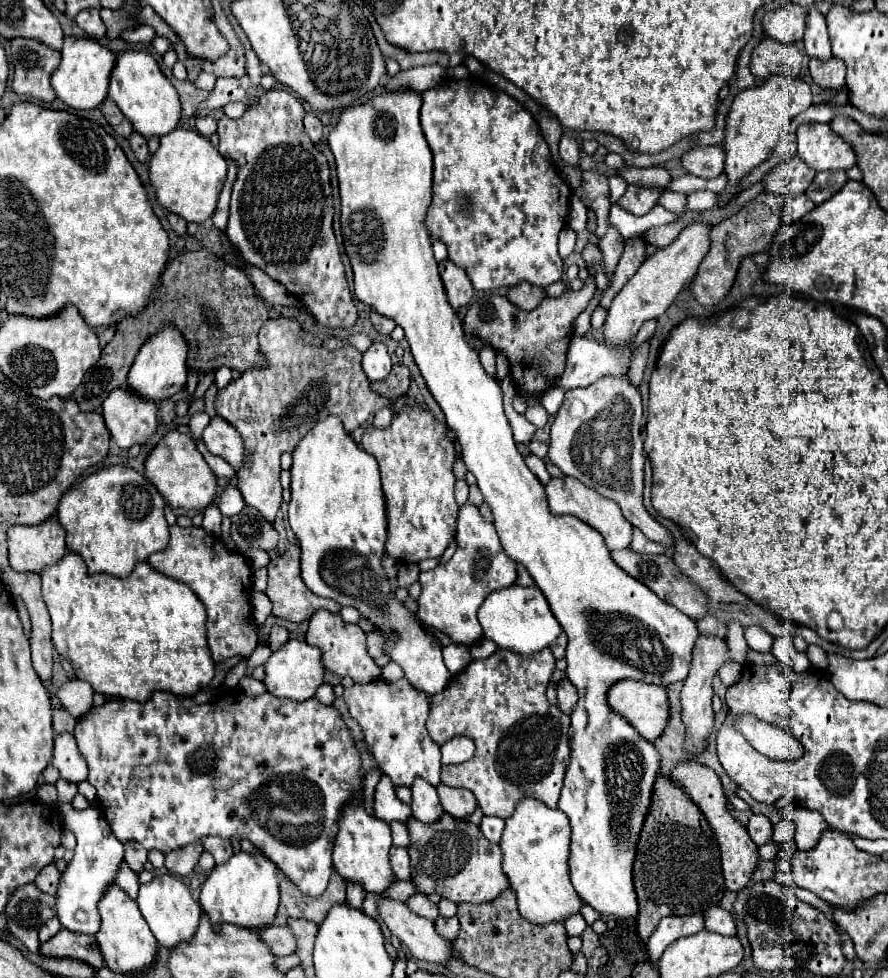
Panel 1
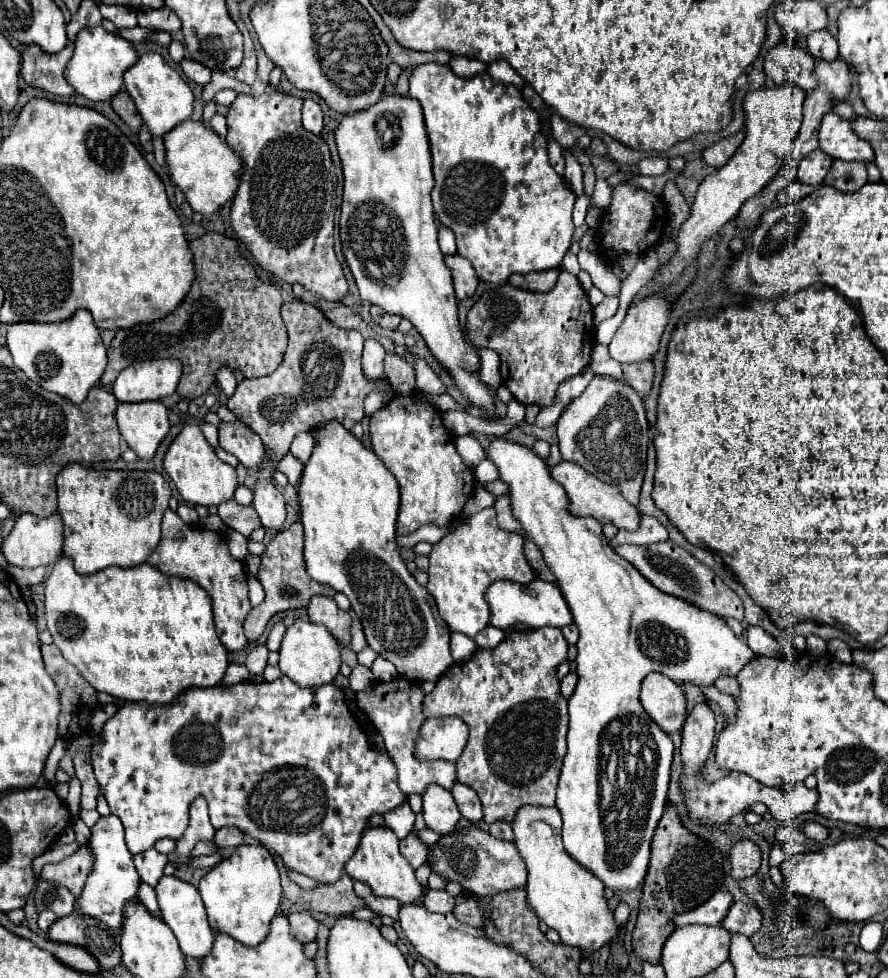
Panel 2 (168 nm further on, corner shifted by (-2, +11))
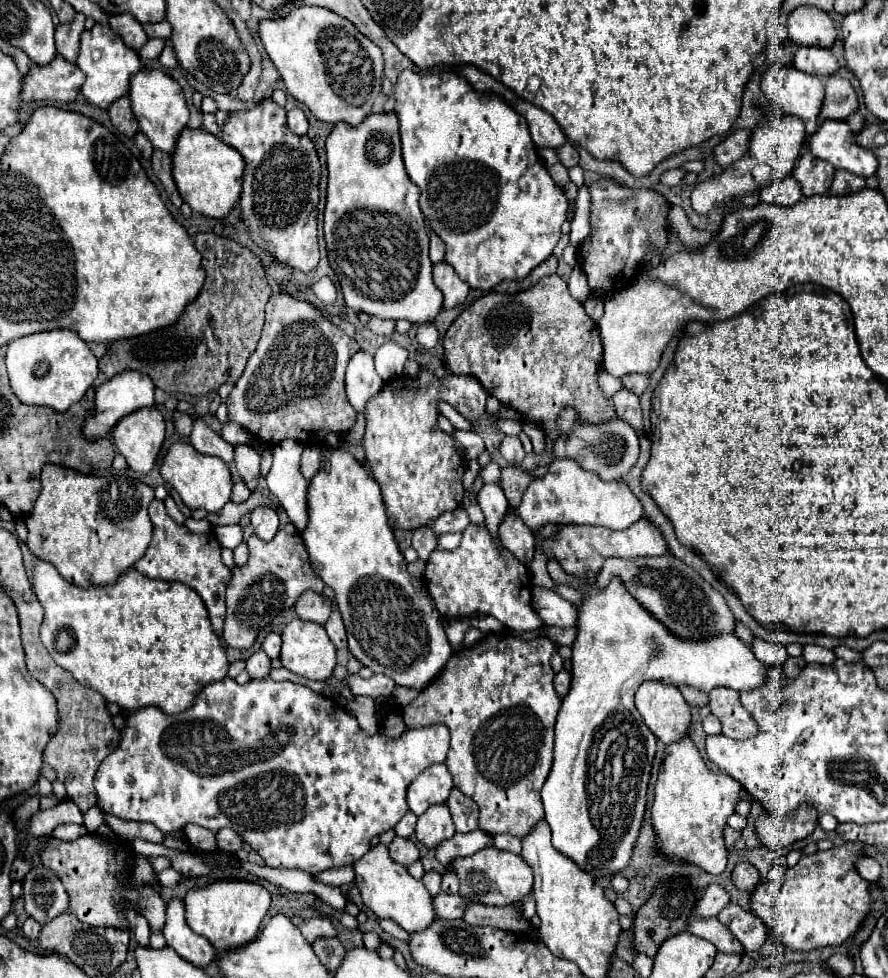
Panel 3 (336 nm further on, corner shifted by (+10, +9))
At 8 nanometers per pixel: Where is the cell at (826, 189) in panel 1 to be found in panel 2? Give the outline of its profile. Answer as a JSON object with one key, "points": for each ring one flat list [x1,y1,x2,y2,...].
{"points":[[839,159,833,161,833,165,821,185,827,185,827,183,843,193,853,193,853,191,861,189,867,183,865,163,847,163,847,161,839,161]]}

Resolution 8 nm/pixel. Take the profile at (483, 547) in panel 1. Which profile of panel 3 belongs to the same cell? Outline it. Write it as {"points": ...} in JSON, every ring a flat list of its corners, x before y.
{"points":[[467,525,457,549,451,553,431,553,425,569,425,585,443,617,485,613,517,631,543,627,531,607,531,579,527,575,527,567,503,549,503,545,491,541,487,527]]}

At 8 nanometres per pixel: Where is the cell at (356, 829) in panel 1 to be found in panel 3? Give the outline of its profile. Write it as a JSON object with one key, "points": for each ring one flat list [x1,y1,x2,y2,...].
{"points":[[377,845,369,849,357,863,353,863,355,869,355,885,361,891,363,903,379,917,379,919,391,919,407,933,417,933,429,927,437,919,437,913,433,909,433,897,427,893,425,885,417,879,413,879,405,867,397,865,389,857,389,849,385,845]]}

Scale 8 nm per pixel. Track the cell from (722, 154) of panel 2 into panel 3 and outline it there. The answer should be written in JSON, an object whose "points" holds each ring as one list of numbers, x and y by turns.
{"points":[[737,129,735,133,731,133,721,145,715,147,717,163,721,167,729,167,731,163,735,163,739,157,747,153,749,141,751,141,751,131,747,129]]}

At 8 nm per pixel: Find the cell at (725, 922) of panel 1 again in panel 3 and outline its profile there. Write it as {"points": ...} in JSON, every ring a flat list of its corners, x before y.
{"points":[[729,903,719,915,717,919,729,927,729,931,739,939,739,943,743,945,745,953,753,953,757,951,763,943,765,943,765,935,767,935,767,927,763,925,761,919,757,919,753,913,741,909,735,903]]}

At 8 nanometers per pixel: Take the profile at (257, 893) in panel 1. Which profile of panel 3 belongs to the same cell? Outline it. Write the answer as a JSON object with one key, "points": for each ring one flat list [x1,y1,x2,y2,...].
{"points":[[215,881,203,889,193,889,185,897,187,925,207,937,217,951,231,951,253,941,263,917,271,905,269,891,259,883,249,881]]}

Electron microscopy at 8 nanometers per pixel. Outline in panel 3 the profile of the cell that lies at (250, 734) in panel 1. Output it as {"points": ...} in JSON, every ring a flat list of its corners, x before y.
{"points":[[225,677,217,683,203,687,201,693,195,699,195,705,189,711,175,715,165,715,157,707,145,707,139,711,133,711,127,715,127,729,121,733,121,741,117,745,117,751,113,751,99,767,95,775,95,789,97,789,97,805,119,819,129,821,141,821,141,823,153,823,163,833,181,831,187,823,201,825,211,831,219,831,223,827,233,829,239,833,251,847,257,851,267,867,285,867,285,869,303,869,311,875,317,875,325,869,335,869,343,865,353,865,357,859,369,851,369,841,375,835,381,835,395,827,397,821,409,811,405,793,409,783,417,779,421,771,425,771,433,763,443,763,449,751,449,729,445,725,433,725,433,727,421,727,421,729,409,729,399,739,381,735,379,731,375,735,365,735,365,731,359,727,357,719,349,715,343,707,335,705,333,699,311,691,309,687,293,681,273,681,267,679,251,679,245,685,235,683,231,677]]}

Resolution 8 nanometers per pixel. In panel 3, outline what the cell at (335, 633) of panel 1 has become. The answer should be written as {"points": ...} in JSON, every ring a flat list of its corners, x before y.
{"points":[[303,591,295,603,295,613,305,621,315,621,325,625,331,615,331,599,315,591]]}

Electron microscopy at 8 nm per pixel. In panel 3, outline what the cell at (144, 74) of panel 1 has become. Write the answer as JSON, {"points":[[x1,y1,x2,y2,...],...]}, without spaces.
{"points":[[157,69,141,71,141,73,133,75,133,79,131,79,129,99,131,99,133,113,139,121,139,127,149,137,153,147,161,149,165,153,173,153,181,131,189,123,189,109,187,109,187,101,185,101,185,95,183,95,183,89,179,87,179,83,175,79,171,79,167,73,157,71]]}

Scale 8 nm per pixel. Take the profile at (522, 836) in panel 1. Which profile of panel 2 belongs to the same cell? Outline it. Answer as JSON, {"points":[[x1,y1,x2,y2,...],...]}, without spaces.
{"points":[[523,805,513,819,513,843,527,865,527,901,539,921,555,929,565,945,597,951,617,935,617,923,603,897,601,881,575,863,561,843,561,813,557,807]]}

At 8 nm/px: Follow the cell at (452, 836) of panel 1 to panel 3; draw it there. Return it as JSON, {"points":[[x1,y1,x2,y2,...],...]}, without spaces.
{"points":[[485,847,471,857,457,859,451,863,449,869,453,869,459,875,459,881,461,881,459,895,463,895,473,903,513,905,513,903,519,903,525,895,529,895,533,889,531,867,519,855,497,851,495,847]]}

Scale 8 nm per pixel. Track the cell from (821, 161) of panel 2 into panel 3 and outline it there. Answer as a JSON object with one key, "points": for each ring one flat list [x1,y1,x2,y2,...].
{"points":[[809,151,803,153,803,157,799,159,799,163,793,171,793,177,801,183,805,197,827,195,833,175,835,175,835,167,821,159,815,159]]}

